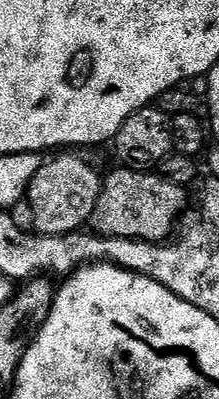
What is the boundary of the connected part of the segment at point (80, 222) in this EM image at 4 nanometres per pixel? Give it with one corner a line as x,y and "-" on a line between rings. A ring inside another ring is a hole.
56,154
52,161
41,163
38,174
28,187
26,204
32,207
32,220
37,233
45,236
69,236
72,232
79,232
91,221
94,214
94,206
98,206
98,198
102,187
102,172
95,168
88,160
80,156
68,156
72,154

